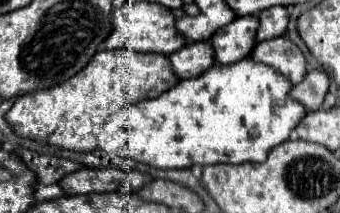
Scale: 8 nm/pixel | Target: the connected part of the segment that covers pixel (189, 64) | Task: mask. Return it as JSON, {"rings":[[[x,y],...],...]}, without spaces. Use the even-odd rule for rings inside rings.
{"rings":[[[209,41],[189,43],[183,49],[169,55],[173,71],[179,79],[191,79],[205,73],[215,63],[215,51]]]}

